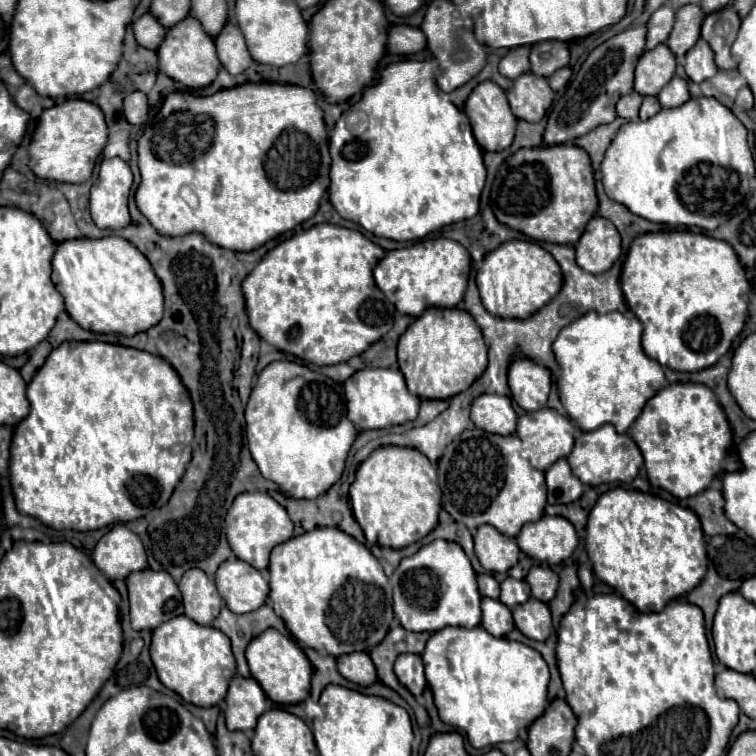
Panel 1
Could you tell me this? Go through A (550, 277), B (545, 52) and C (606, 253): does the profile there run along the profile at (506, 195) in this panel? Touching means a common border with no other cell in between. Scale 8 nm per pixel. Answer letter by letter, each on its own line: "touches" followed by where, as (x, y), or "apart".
A: touches (531, 239)
B: apart
C: touches (585, 227)

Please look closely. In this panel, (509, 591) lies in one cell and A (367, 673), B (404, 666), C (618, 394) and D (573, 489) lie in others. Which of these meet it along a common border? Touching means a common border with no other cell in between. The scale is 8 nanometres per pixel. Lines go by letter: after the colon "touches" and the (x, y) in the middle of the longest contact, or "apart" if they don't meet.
A: apart
B: apart
C: apart
D: apart

